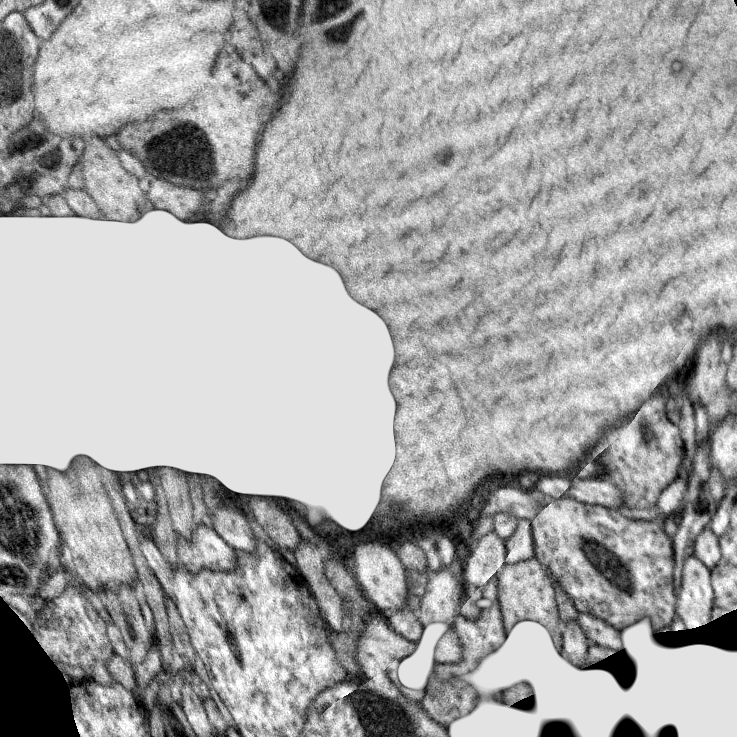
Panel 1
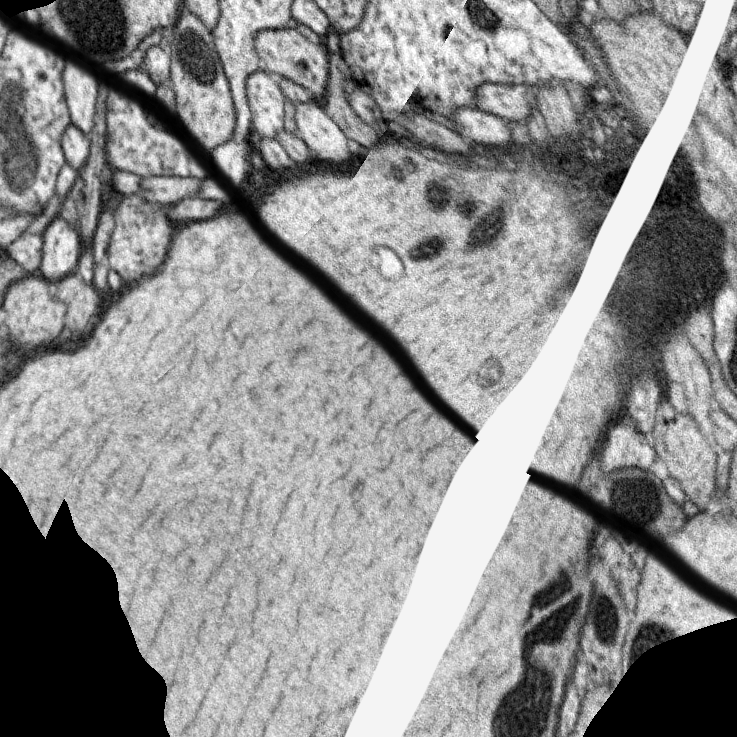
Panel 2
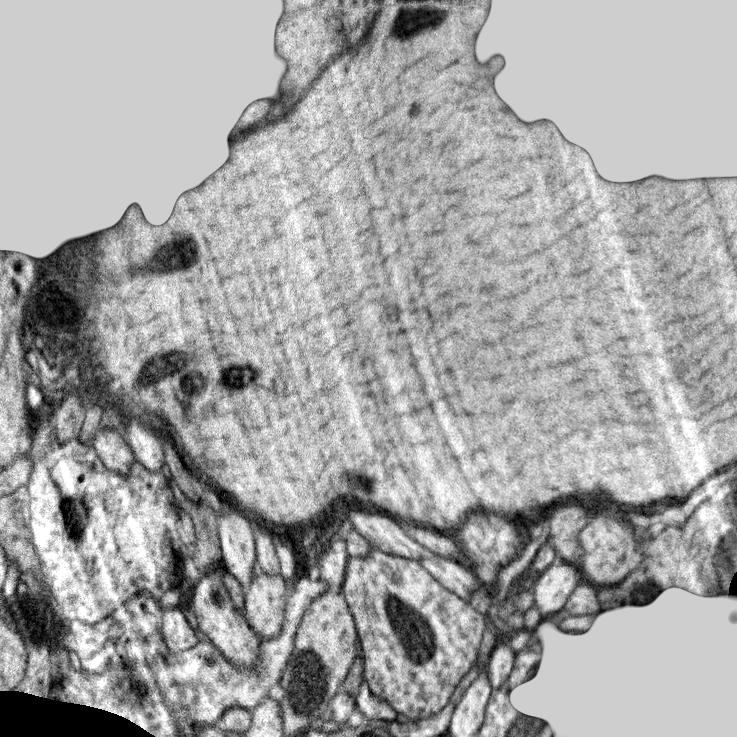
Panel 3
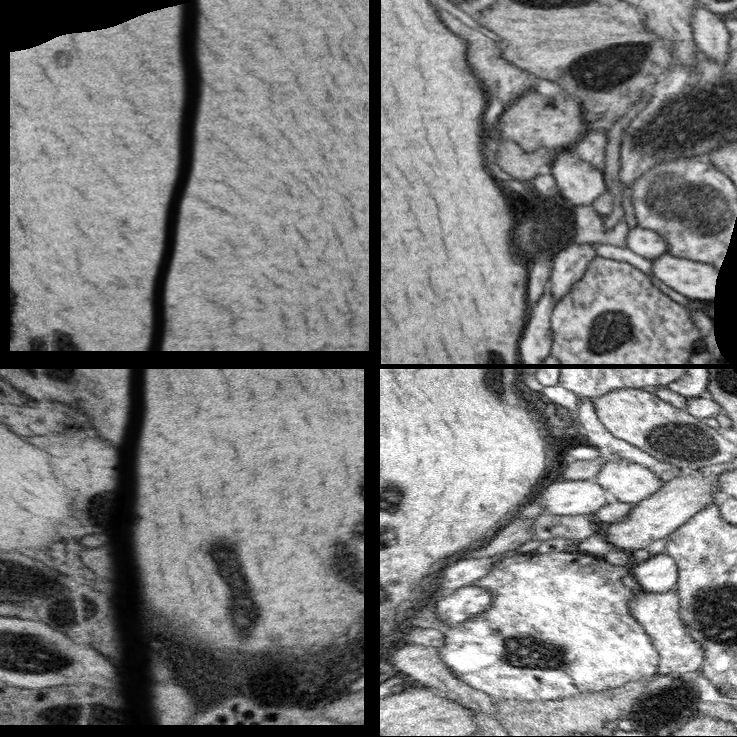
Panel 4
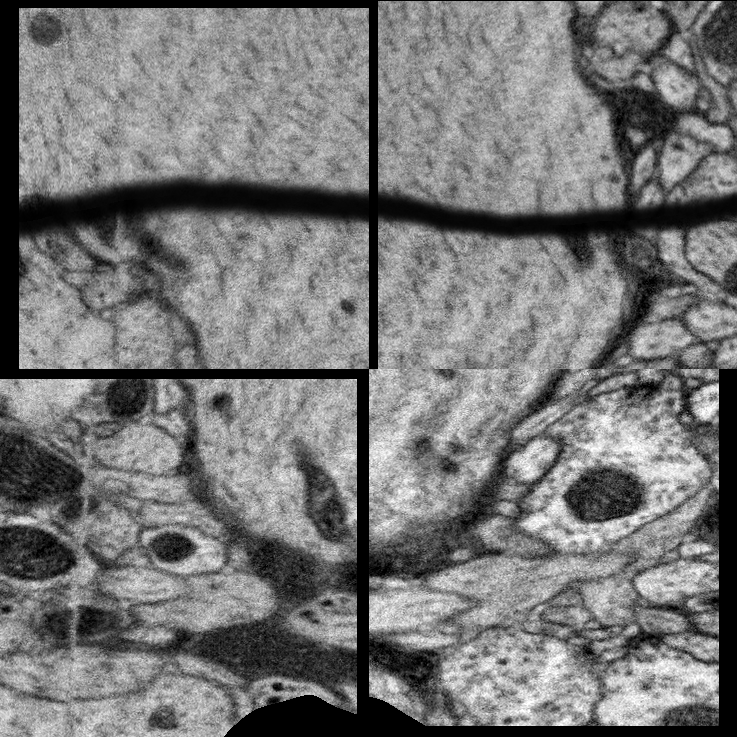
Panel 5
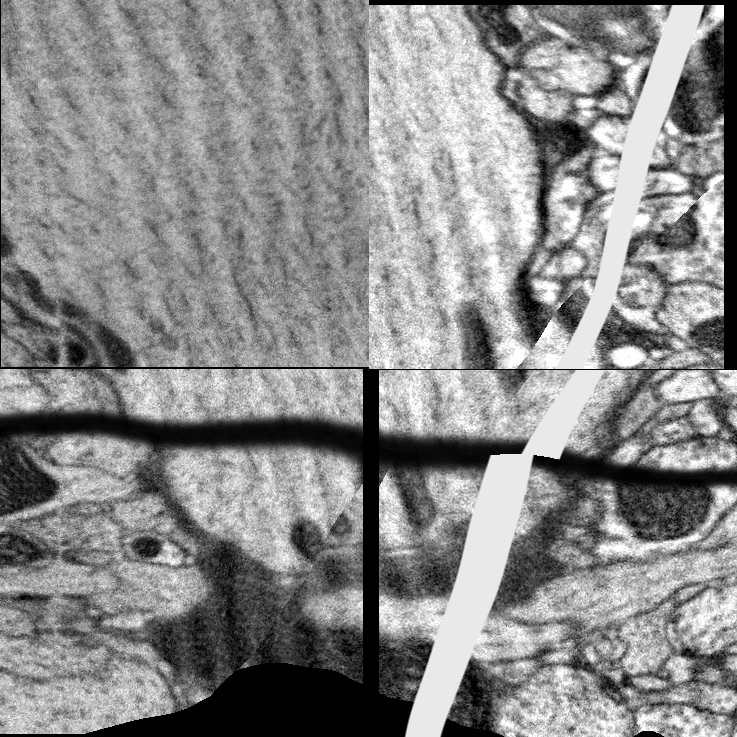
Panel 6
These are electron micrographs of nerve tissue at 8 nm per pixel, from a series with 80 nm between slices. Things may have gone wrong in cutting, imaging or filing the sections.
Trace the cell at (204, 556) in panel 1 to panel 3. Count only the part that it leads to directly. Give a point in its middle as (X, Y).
(116, 455)

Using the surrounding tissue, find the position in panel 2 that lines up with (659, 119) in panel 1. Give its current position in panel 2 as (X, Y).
(136, 551)

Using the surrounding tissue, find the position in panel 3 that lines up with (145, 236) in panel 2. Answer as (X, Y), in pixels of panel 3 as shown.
(478, 543)

